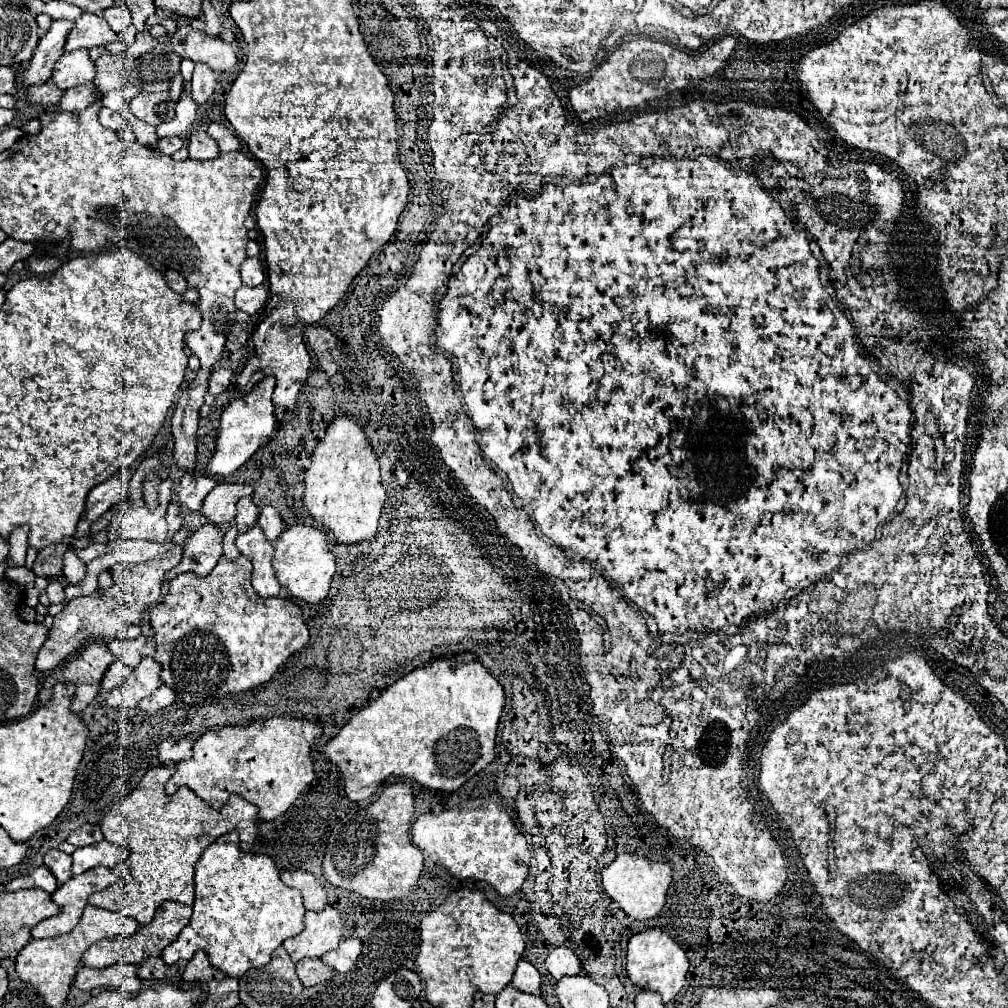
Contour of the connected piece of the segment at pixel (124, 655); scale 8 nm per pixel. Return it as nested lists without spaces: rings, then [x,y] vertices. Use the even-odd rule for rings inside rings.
[[[118,638],[118,640],[114,640],[114,642],[110,642],[110,650],[112,650],[112,654],[116,656],[116,658],[120,658],[120,660],[124,660],[128,666],[136,666],[142,658],[140,658],[140,654],[132,648],[132,642],[130,640],[124,640],[124,638]]]

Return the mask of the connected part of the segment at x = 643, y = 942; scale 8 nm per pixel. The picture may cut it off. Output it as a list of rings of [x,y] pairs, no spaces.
[[[652,928],[638,932],[628,940],[626,970],[634,986],[662,994],[662,1002],[666,1004],[684,988],[684,980],[688,974],[688,958],[686,952],[664,930]]]

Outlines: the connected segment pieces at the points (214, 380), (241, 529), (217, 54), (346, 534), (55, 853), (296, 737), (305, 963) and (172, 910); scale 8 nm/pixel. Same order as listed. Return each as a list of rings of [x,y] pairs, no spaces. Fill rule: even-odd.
[[[220,368],[220,370],[214,370],[214,372],[212,372],[212,378],[210,378],[208,392],[210,392],[212,396],[216,396],[216,394],[224,392],[224,390],[230,386],[232,376],[234,376],[234,372],[232,372],[230,368]]]
[[[242,498],[236,504],[238,514],[236,514],[236,526],[238,526],[238,534],[244,534],[250,526],[256,524],[258,516],[260,516],[260,508],[250,500],[250,498]]]
[[[182,26],[170,36],[172,48],[180,58],[190,58],[192,62],[202,62],[214,72],[228,72],[236,66],[236,54],[220,38],[210,38],[200,30]]]
[[[336,418],[326,430],[326,436],[316,444],[312,466],[306,470],[302,502],[310,516],[326,526],[338,544],[356,544],[374,540],[378,534],[378,520],[382,516],[386,490],[380,480],[376,454],[352,418]]]
[[[48,850],[44,856],[44,866],[58,878],[58,884],[64,884],[68,878],[72,878],[70,874],[70,866],[72,866],[72,858],[60,850]]]
[[[276,716],[246,726],[210,730],[194,742],[192,758],[176,764],[174,776],[166,784],[166,794],[174,796],[180,786],[188,786],[212,808],[222,808],[230,794],[240,794],[258,806],[258,820],[276,820],[314,780],[310,750],[320,736],[320,724],[302,724],[302,720]]]
[[[306,958],[296,964],[296,974],[302,984],[320,984],[334,976],[334,970],[326,966],[320,958]]]
[[[164,902],[158,906],[156,916],[152,918],[150,924],[140,926],[138,932],[134,936],[128,938],[112,938],[112,940],[100,940],[96,944],[92,944],[84,956],[82,956],[82,964],[88,968],[106,968],[112,964],[120,964],[120,962],[128,962],[128,964],[140,964],[144,958],[148,956],[160,956],[162,950],[180,934],[180,930],[188,924],[192,916],[192,908],[184,906],[180,902]]]

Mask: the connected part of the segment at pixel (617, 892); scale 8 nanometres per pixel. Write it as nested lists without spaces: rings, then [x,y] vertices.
[[[620,854],[612,864],[602,870],[602,886],[610,900],[618,902],[618,906],[634,920],[646,922],[656,918],[666,904],[666,892],[672,882],[672,868],[664,862],[650,862],[646,858],[638,858],[634,854]]]

